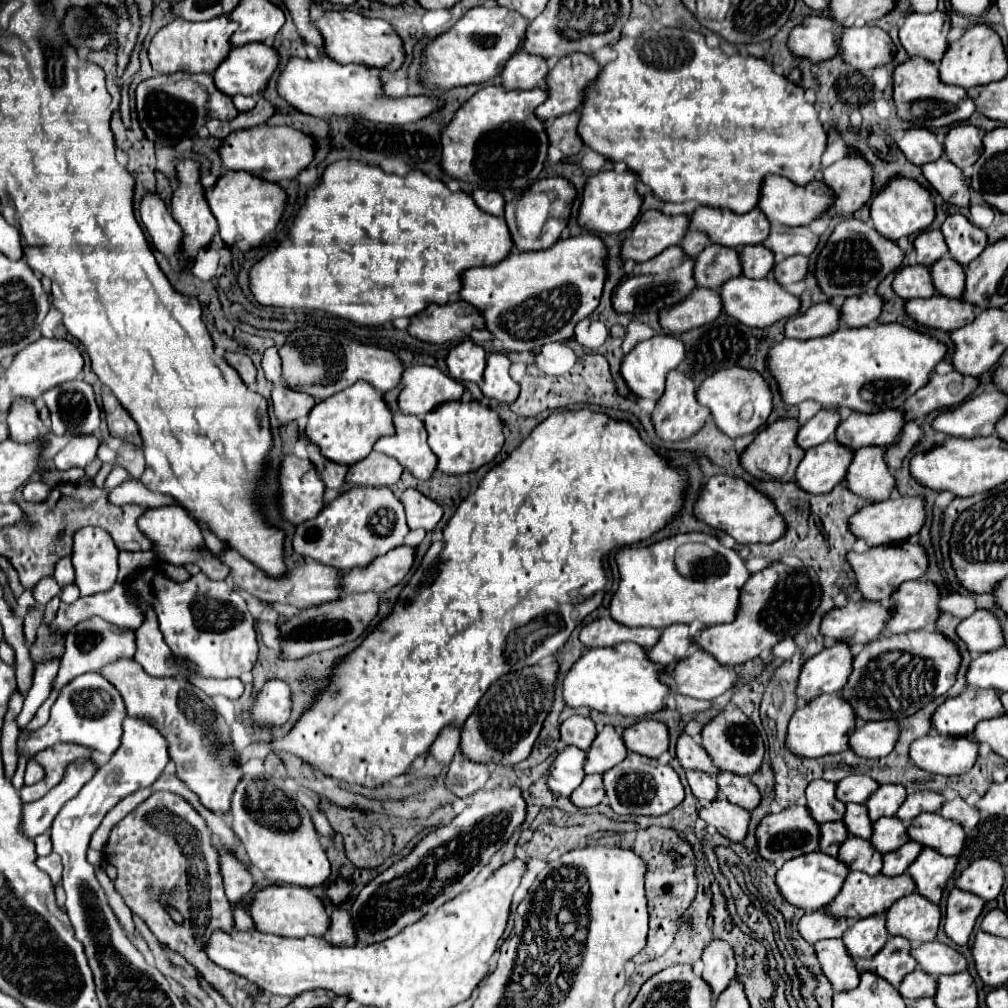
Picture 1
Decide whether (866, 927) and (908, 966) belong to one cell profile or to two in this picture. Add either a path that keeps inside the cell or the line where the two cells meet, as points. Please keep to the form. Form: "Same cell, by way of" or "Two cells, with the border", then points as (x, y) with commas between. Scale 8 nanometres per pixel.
Two cells, with the border (856, 959), (872, 958), (875, 954), (877, 954), (877, 952), (881, 951), (881, 948), (885, 946), (887, 940), (891, 936)

